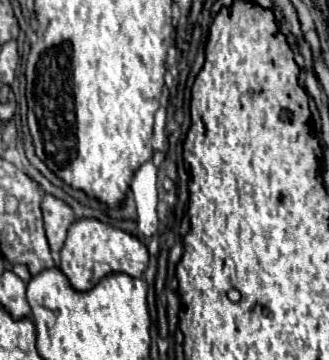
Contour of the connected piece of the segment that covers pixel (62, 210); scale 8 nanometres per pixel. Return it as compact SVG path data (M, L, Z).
M44 194L40 208L42 208L42 216L44 216L44 230L48 236L52 258L58 260L58 252L66 240L68 226L74 222L74 210L52 194Z

